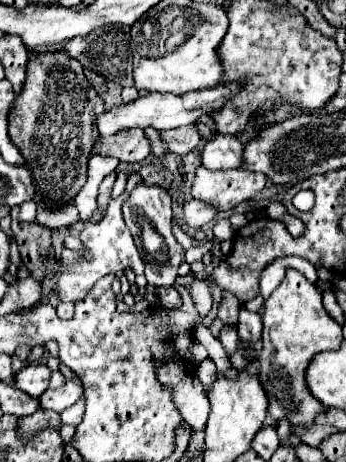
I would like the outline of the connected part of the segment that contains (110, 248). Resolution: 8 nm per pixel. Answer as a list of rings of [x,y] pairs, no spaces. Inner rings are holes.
[[[129,171],[127,173],[127,185],[125,185],[125,191],[111,199],[109,201],[109,207],[107,207],[107,213],[105,217],[99,221],[99,223],[89,223],[83,231],[81,231],[81,241],[83,245],[89,249],[89,253],[83,253],[83,263],[77,265],[77,267],[63,267],[61,261],[57,261],[57,267],[55,267],[55,273],[59,275],[61,273],[61,281],[57,281],[57,285],[53,287],[61,301],[77,301],[77,299],[83,299],[91,287],[97,283],[97,279],[101,279],[103,275],[117,275],[121,273],[125,267],[133,267],[133,273],[135,275],[143,275],[145,270],[145,262],[141,259],[135,243],[133,243],[133,237],[131,233],[127,231],[127,225],[123,223],[123,215],[121,215],[121,205],[123,205],[123,199],[127,195],[131,195],[131,191],[141,183],[141,175],[135,173],[135,171]]]

